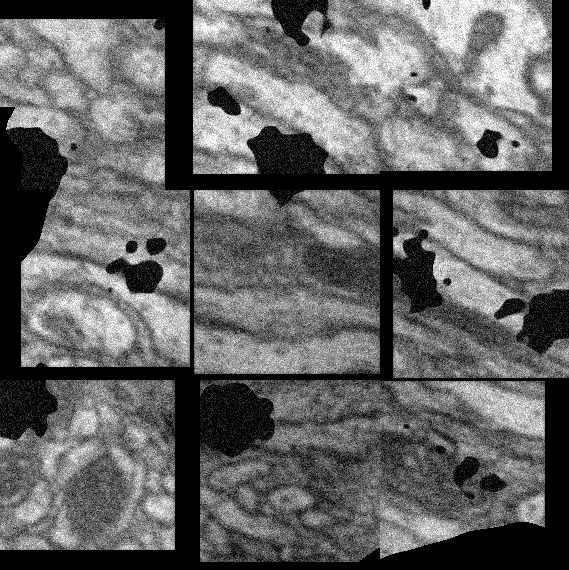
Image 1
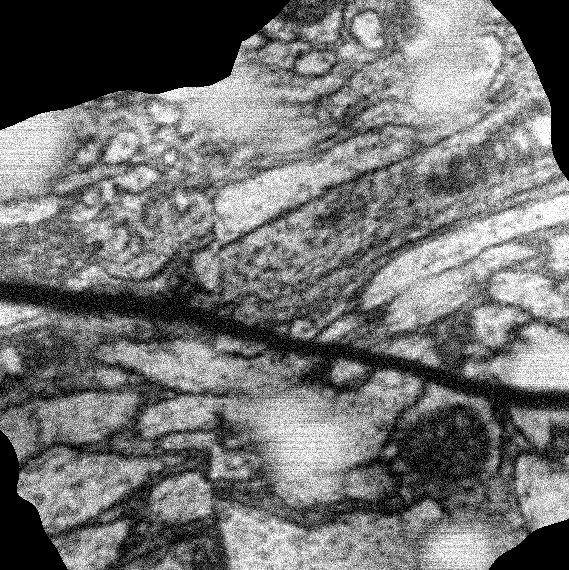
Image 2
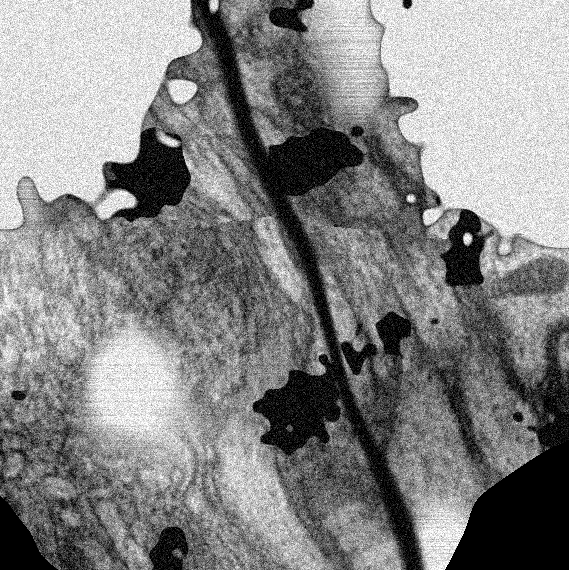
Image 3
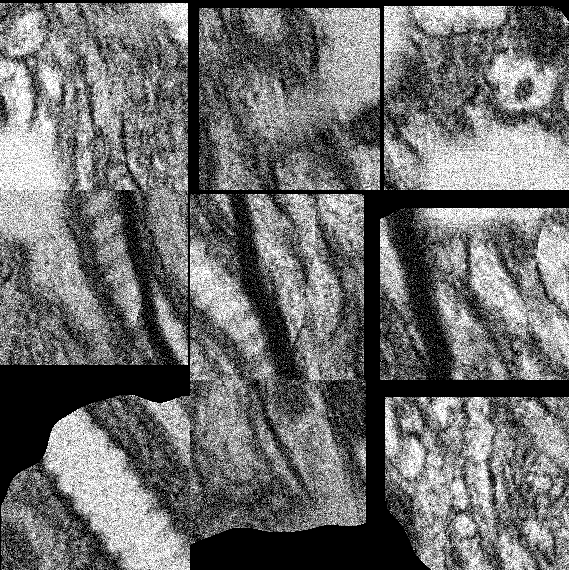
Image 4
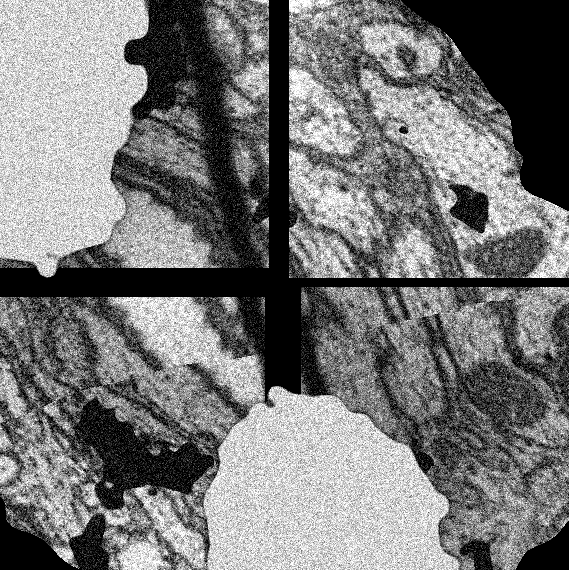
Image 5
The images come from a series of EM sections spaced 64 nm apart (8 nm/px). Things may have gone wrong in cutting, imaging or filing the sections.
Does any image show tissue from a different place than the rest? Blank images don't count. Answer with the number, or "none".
none

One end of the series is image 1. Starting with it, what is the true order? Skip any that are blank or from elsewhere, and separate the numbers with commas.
1, 2, 3, 4, 5

